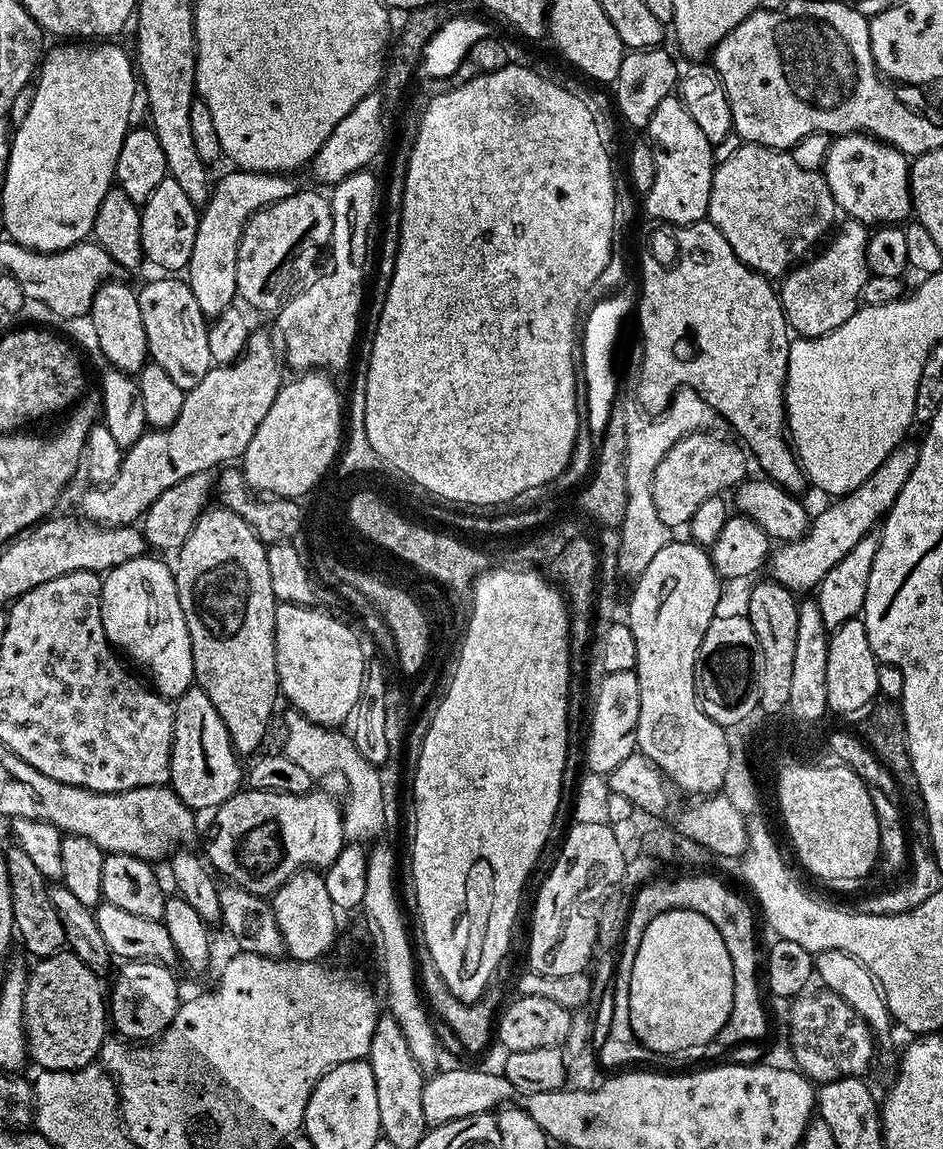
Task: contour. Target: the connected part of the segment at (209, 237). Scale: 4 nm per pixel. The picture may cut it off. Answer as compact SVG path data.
M237 168L231 171L213 183L208 201L199 213L198 230L186 269L186 283L191 286L191 293L206 318L222 315L235 303L238 294L237 254L245 222L257 210L288 198L298 190L293 177L283 173L248 172Z

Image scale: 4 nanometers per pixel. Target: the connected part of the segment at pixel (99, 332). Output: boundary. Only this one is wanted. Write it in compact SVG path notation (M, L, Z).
M109 282L100 285L94 294L90 309L92 332L100 352L109 360L111 367L120 372L139 374L149 363L146 326L142 326L142 310L138 310L138 292L128 284Z

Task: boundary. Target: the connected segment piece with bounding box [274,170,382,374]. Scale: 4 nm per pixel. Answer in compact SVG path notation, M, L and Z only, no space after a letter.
M372 170L355 172L331 189L332 269L322 273L309 288L301 287L289 296L274 316L276 328L280 331L283 359L287 367L289 364L297 368L297 373L313 370L323 370L328 374L343 373L352 360L352 353L358 344L356 331L360 328L360 316L362 320L362 305L366 300L364 267L370 264L368 239L372 236L372 223L378 220L376 199L379 201L381 196L381 181L380 184L376 181Z

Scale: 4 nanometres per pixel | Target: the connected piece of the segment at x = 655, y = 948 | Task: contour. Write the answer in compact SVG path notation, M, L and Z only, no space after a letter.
M666 910L646 926L642 934L642 942L638 942L638 954L634 954L634 970L630 970L630 1026L649 1053L656 1052L684 1052L687 1048L700 1048L717 1039L726 1026L726 1018L730 1018L730 1010L734 1002L734 970L730 966L730 950L726 950L726 942L722 942L722 934L710 922L710 918L702 918L694 910Z

